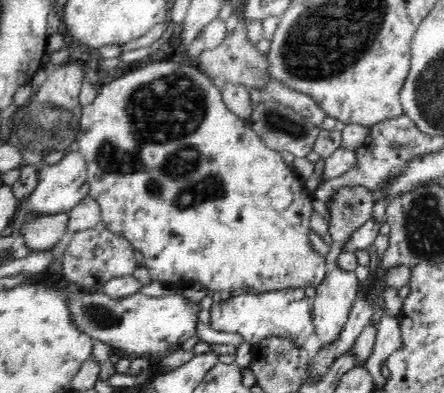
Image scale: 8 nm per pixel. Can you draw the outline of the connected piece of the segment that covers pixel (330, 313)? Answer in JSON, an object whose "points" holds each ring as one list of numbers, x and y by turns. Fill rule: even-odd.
{"points":[[338,266,328,269,322,284,316,287,316,296,312,306,312,323,314,332,324,345,333,343,339,332,343,329,343,324,347,321,352,304,358,296,363,294,363,284,358,281,354,271,344,270]]}

